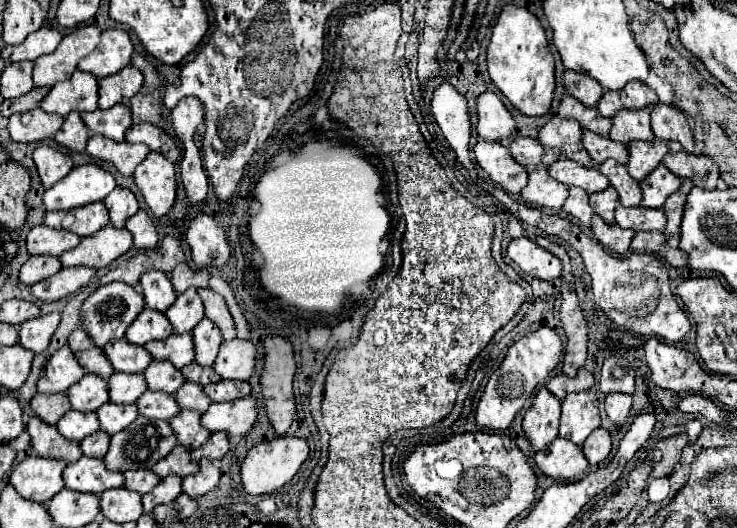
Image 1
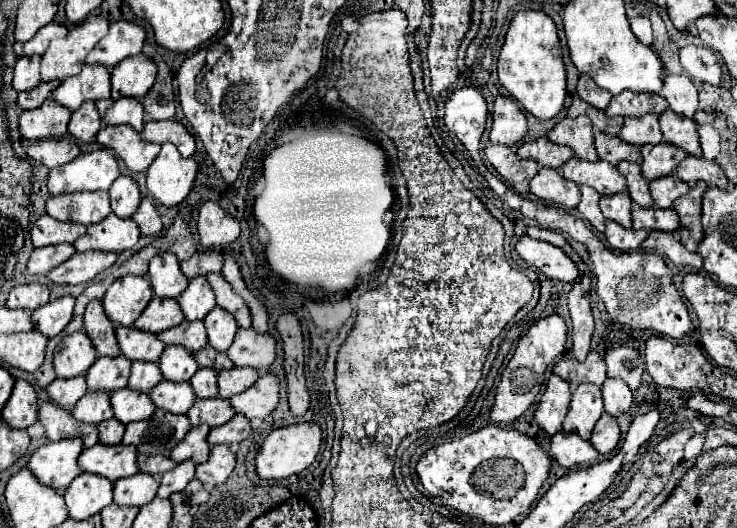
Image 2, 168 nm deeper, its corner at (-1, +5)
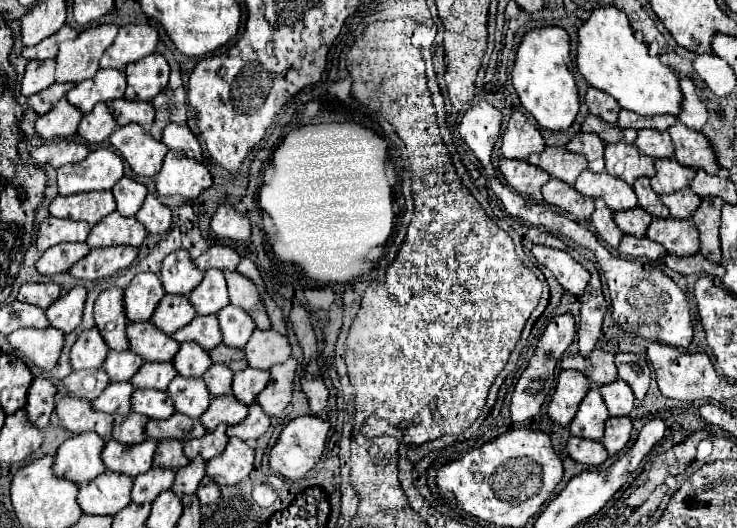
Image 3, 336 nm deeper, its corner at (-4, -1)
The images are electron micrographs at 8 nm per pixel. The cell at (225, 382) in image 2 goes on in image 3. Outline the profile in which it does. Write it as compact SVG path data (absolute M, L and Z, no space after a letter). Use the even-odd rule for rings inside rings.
M246 368L234 374L234 384L232 384L232 394L238 396L238 400L242 404L252 404L258 396L258 392L262 392L266 388L266 384L270 382L270 372L262 372L256 368Z

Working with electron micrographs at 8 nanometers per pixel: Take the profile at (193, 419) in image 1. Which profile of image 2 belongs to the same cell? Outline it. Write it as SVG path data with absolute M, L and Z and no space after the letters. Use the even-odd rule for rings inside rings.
M219 396L217 398L207 398L207 400L197 400L187 412L187 418L189 418L191 426L209 424L211 428L229 422L233 416L235 416L235 412L231 410L229 400L223 400Z

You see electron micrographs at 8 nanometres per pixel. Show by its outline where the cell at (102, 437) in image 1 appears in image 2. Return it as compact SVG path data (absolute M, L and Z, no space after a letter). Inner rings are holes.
M111 418L111 420L105 420L101 424L97 424L97 430L99 430L99 442L101 444L107 444L107 446L115 446L121 442L121 436L125 432L125 426Z

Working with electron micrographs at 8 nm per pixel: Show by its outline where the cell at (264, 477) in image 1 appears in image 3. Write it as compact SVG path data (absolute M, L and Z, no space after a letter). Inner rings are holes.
M298 416L294 418L280 434L276 446L270 452L270 468L276 474L282 474L286 478L298 480L302 478L322 456L324 452L324 444L326 444L326 436L328 436L330 424L328 420L322 420L318 416Z

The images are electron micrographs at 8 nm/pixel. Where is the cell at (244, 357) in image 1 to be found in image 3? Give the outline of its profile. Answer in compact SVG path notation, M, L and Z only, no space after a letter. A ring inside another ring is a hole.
M254 330L244 346L248 366L258 370L270 370L274 364L282 364L290 358L292 348L288 336L276 330Z

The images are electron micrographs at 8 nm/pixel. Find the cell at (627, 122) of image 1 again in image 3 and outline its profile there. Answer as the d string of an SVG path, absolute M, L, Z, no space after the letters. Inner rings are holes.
M640 130L636 148L652 158L666 158L674 156L674 146L668 132L656 132L656 130Z

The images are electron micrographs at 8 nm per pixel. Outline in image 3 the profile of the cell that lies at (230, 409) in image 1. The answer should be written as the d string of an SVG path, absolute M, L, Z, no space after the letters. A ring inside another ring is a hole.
M288 358L284 364L270 368L270 382L264 392L258 394L256 402L264 408L268 416L280 414L292 400L292 386L296 374L296 358Z

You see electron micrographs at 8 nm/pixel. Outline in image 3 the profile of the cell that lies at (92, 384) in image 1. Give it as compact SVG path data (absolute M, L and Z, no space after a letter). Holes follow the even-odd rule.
M108 352L104 370L108 372L110 382L128 382L142 364L144 360L142 356L136 356L136 352Z

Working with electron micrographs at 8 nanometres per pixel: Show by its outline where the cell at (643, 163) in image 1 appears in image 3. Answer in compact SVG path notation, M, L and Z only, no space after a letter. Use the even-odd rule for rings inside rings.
M658 158L656 160L656 176L650 178L652 190L658 194L672 194L690 186L696 170L678 164L674 158Z

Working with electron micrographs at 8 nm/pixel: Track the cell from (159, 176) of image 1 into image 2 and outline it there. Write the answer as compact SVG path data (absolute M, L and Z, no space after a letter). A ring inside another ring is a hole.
M163 144L155 162L147 168L147 190L161 206L181 204L193 188L197 162L185 164L185 160L195 162L193 158L183 158L173 144Z

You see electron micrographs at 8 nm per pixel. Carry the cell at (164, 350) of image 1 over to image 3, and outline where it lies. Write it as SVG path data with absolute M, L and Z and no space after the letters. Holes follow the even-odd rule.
M196 316L188 326L172 334L176 342L198 342L202 348L214 348L222 342L222 330L218 328L218 316Z

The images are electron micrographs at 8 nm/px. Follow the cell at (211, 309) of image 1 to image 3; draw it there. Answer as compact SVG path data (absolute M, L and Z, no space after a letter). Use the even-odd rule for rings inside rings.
M226 270L224 276L226 276L226 282L228 282L230 304L244 308L254 318L254 322L256 322L256 326L260 330L268 330L270 328L270 318L266 314L264 302L260 300L256 284L250 278L246 278L240 272L236 272L236 270L234 272Z

